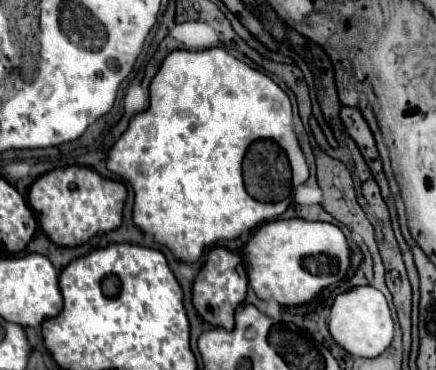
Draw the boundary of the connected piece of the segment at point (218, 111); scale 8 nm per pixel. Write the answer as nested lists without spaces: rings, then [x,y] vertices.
[[[210,48],[202,52],[188,52],[188,50],[174,50],[162,62],[158,74],[150,84],[150,108],[146,112],[136,114],[130,120],[128,130],[118,138],[118,142],[108,152],[108,170],[126,178],[134,188],[134,224],[150,234],[158,244],[164,244],[178,260],[182,262],[198,262],[202,254],[216,244],[218,240],[234,240],[244,232],[250,232],[262,222],[278,218],[290,204],[292,204],[292,176],[290,176],[290,162],[296,162],[298,168],[306,168],[306,160],[298,138],[292,128],[292,104],[288,94],[266,74],[250,68],[248,64],[240,62],[232,54],[222,48]]]

